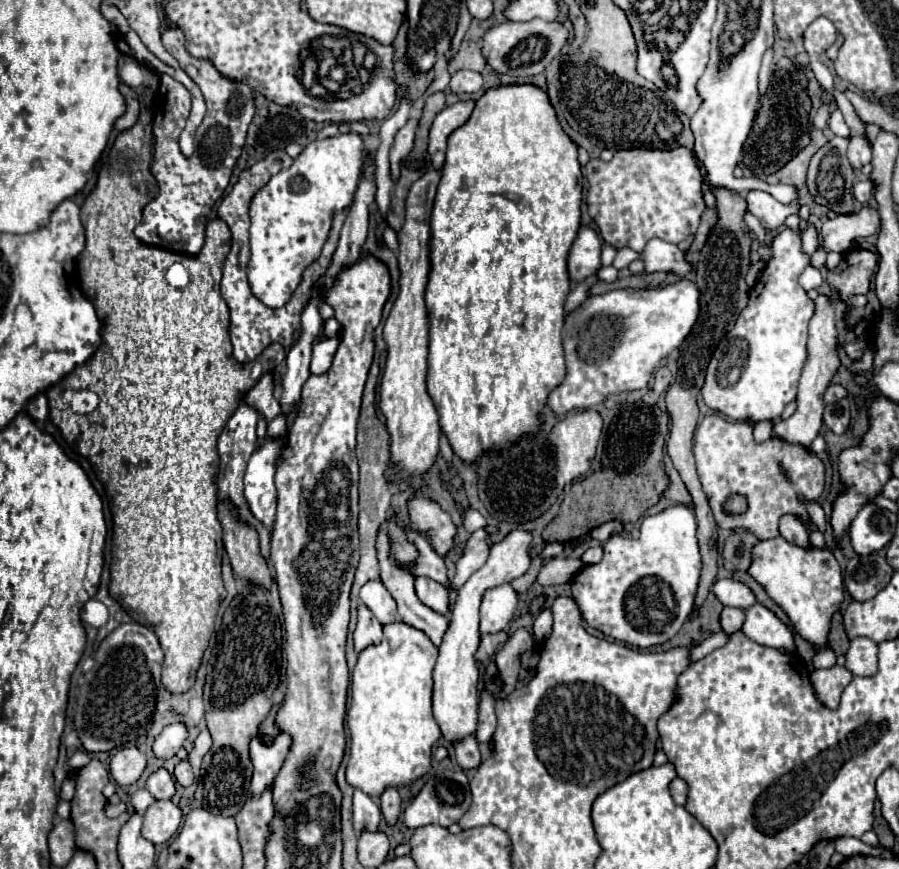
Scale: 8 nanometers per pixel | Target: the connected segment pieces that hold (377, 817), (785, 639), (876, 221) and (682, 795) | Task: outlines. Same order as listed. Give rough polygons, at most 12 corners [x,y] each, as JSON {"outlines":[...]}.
{"outlines":[[[363,791],[353,795],[357,833],[377,831],[381,809]],[[761,603],[745,611],[747,639],[797,651],[793,631]],[[875,207],[823,223],[823,244],[810,258],[821,269],[831,251],[847,251],[881,227]],[[675,777],[669,793],[677,805],[687,801],[687,783]]]}

